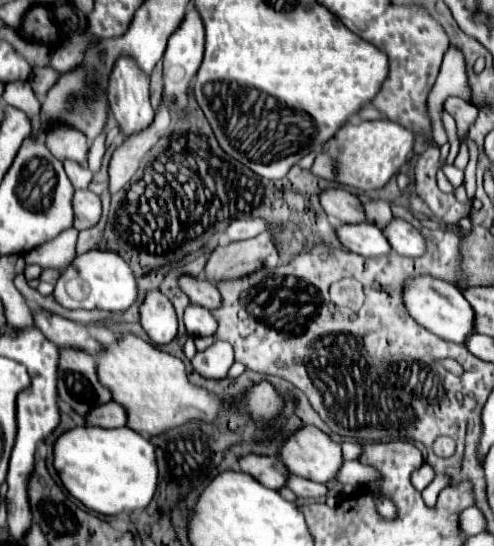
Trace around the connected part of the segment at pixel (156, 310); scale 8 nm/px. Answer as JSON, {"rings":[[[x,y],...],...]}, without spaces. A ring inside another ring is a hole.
{"rings":[[[150,291],[140,307],[140,323],[156,345],[166,345],[178,335],[178,319],[172,303],[160,291]]]}

